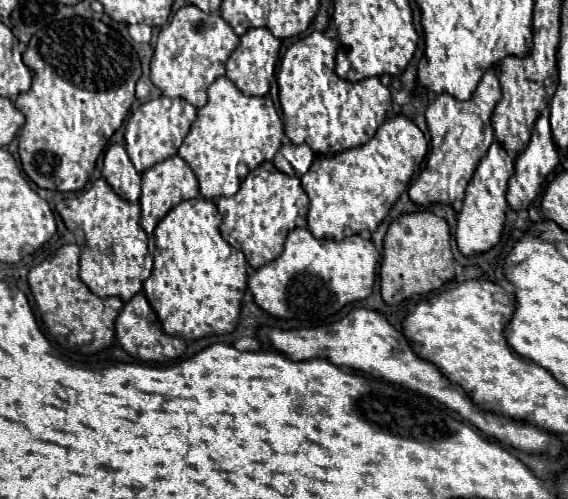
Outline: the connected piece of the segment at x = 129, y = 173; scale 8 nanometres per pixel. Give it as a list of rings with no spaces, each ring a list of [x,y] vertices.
[[[113,143],[105,151],[105,165],[103,165],[103,177],[109,181],[111,189],[127,201],[137,203],[141,195],[141,173],[135,171],[127,151],[123,145]]]

